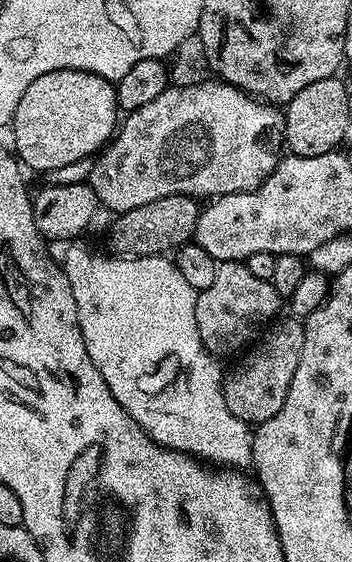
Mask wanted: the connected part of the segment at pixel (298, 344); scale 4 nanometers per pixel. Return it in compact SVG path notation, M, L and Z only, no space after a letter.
M281 318L275 325L269 326L259 340L260 347L253 346L239 360L241 363L232 372L227 372L224 381L226 409L230 409L230 413L234 413L238 421L249 425L270 421L270 417L274 417L274 413L282 409L282 401L286 401L286 393L290 393L290 381L294 381L298 360L302 357L304 324L299 318L287 318Z

